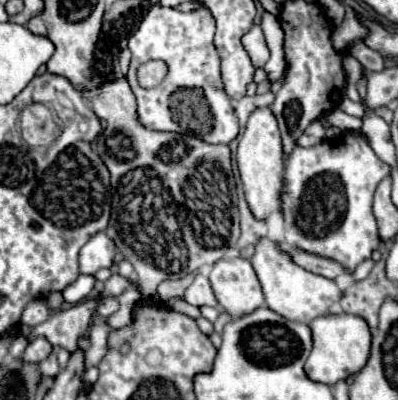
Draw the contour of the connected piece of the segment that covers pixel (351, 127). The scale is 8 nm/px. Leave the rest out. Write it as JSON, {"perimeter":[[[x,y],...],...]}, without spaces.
{"perimeter":[[[333,109],[331,113],[327,115],[321,115],[319,119],[327,119],[331,125],[339,127],[341,131],[347,131],[347,133],[355,133],[361,129],[361,121],[357,117],[351,117],[347,113],[343,113],[341,109]]]}

